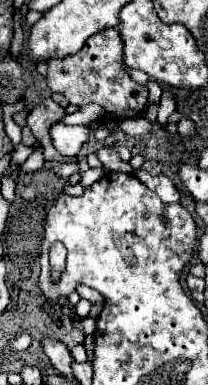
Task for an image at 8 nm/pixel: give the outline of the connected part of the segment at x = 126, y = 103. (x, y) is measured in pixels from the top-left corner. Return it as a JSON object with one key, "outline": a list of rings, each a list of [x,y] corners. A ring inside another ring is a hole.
{"outline":[[[106,29],[102,33],[94,33],[78,55],[70,55],[66,59],[50,57],[48,59],[48,87],[56,93],[62,93],[72,105],[84,107],[88,103],[96,103],[104,109],[102,123],[108,119],[126,119],[126,117],[142,117],[148,111],[148,87],[134,83],[130,75],[122,67],[122,37],[116,29]]]}

